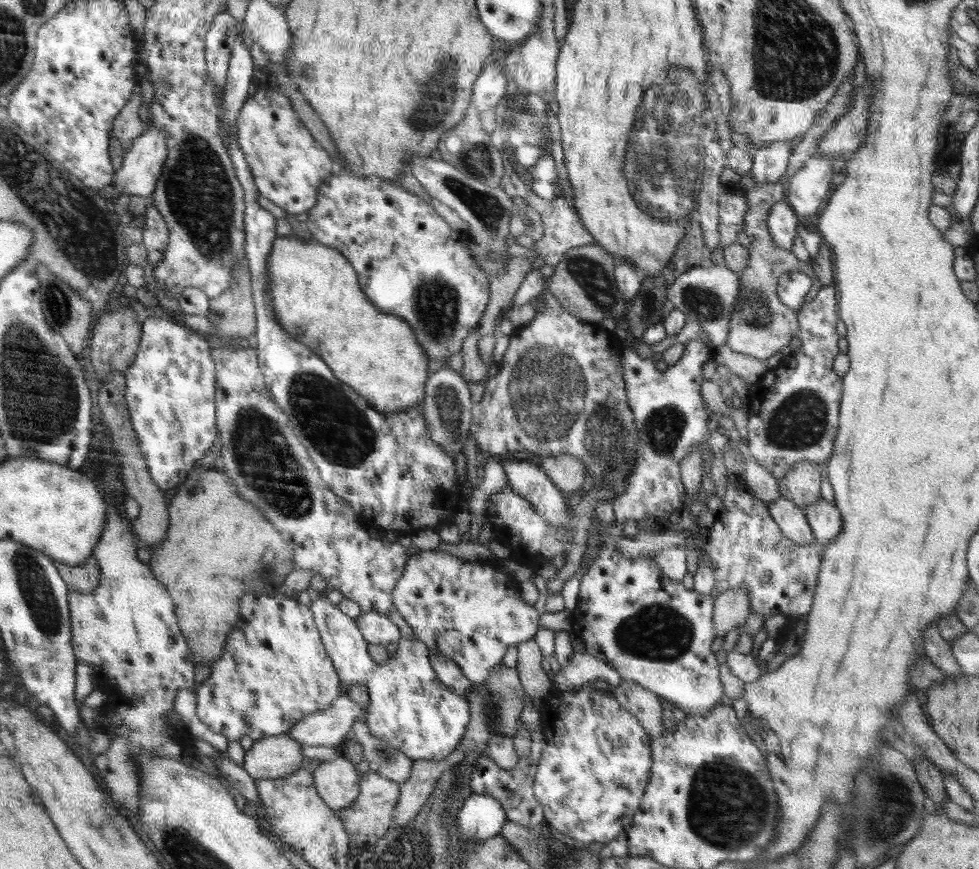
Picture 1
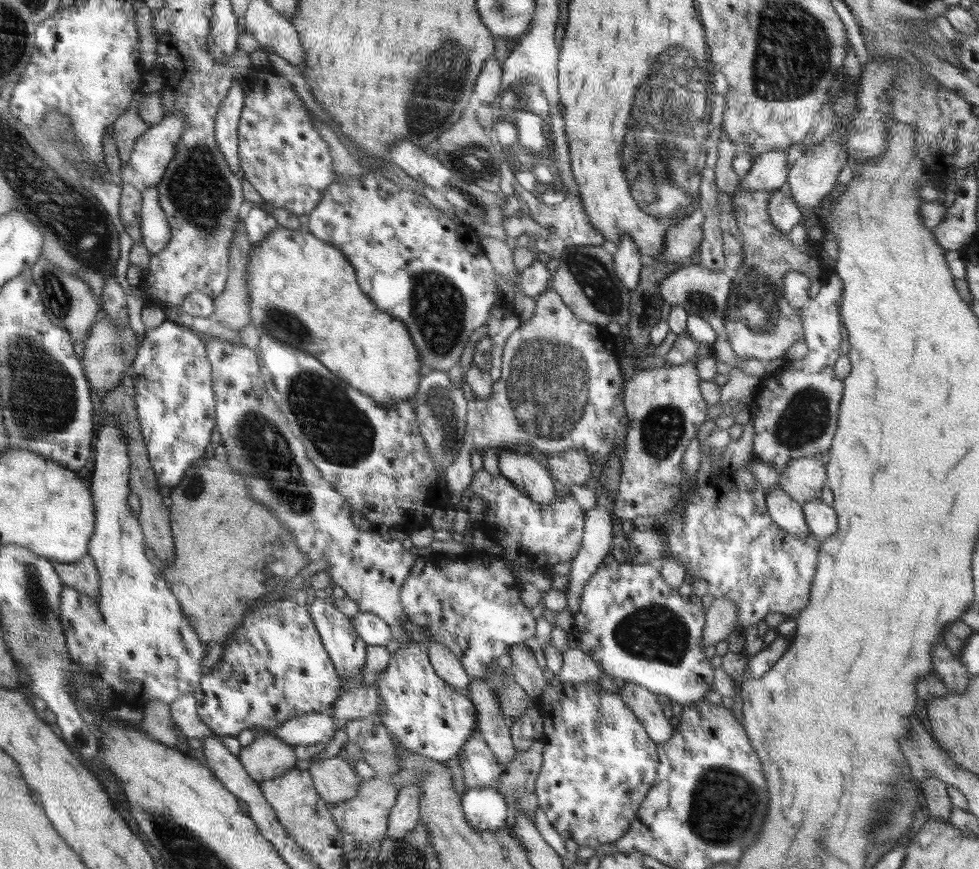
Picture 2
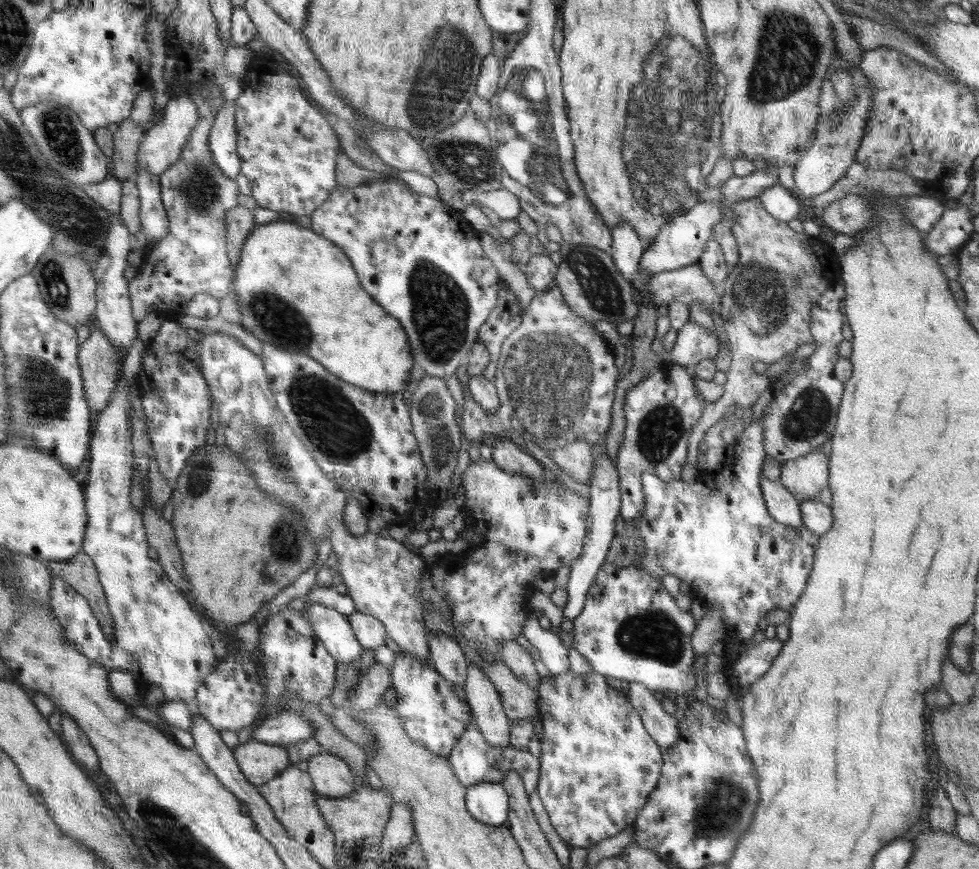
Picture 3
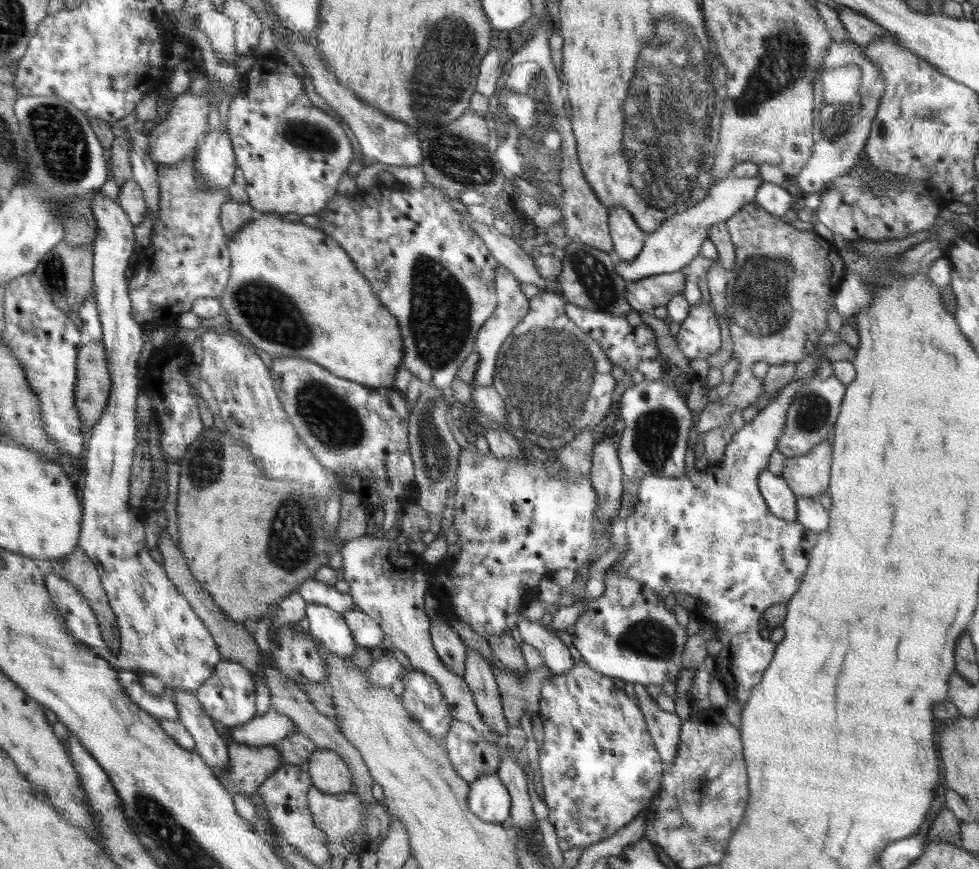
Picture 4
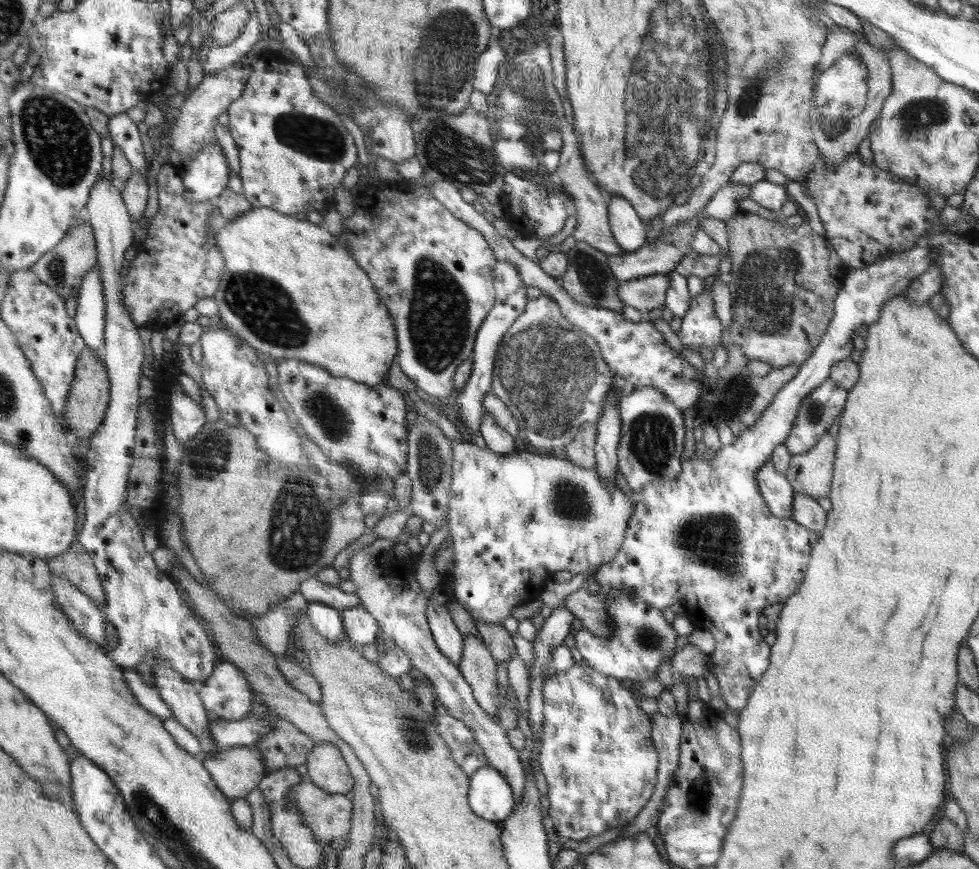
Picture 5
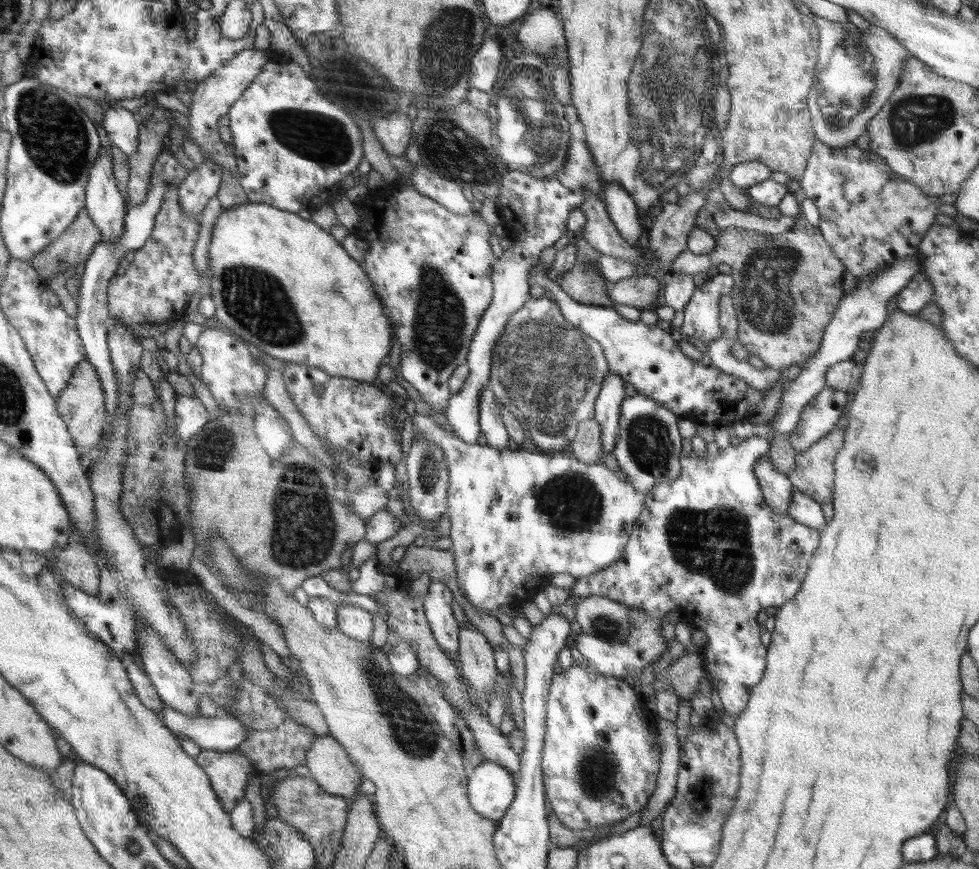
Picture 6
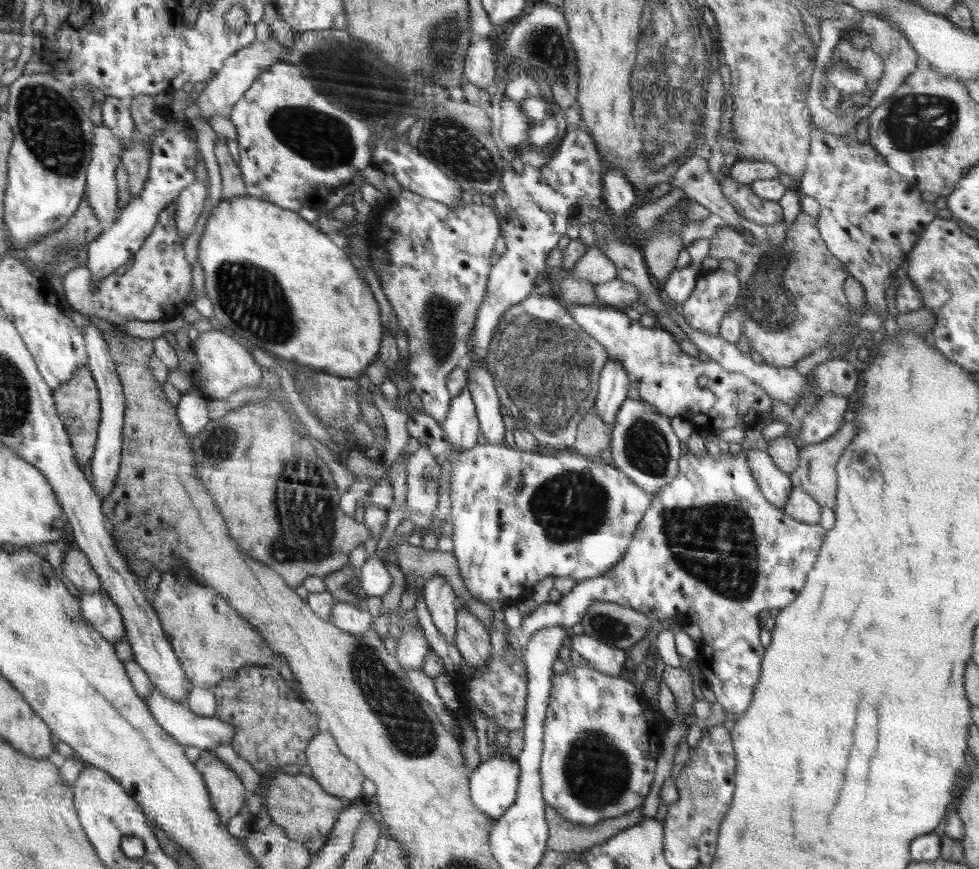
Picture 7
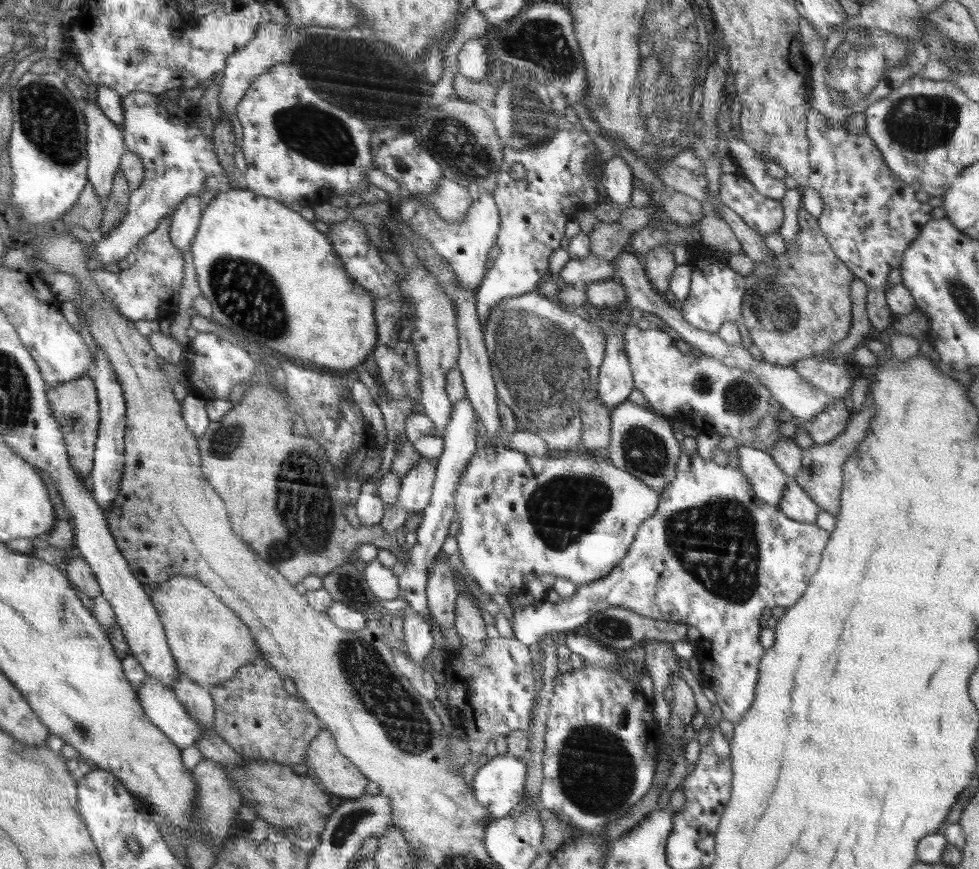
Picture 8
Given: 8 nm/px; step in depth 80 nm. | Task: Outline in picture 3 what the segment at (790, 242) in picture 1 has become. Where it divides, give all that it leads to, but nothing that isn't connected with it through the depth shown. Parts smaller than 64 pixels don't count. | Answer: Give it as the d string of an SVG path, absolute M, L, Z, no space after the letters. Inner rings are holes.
M776 184L765 188L759 194L763 207L776 219L788 223L798 217L799 198L782 185Z

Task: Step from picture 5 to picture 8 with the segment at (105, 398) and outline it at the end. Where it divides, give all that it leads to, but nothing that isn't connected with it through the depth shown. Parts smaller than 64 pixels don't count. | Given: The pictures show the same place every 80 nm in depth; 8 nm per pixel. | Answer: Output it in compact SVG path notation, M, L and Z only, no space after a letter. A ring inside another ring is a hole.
M89 376L69 380L67 383L47 388L47 399L51 411L60 424L63 439L66 441L71 467L79 478L86 478L93 471L94 446L98 443L98 389Z

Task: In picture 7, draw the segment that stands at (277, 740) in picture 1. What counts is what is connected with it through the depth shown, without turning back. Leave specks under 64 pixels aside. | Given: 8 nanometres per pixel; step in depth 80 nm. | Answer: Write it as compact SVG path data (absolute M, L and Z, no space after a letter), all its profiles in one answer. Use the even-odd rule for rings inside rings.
M212 749L202 750L195 766L206 778L214 809L223 817L223 826L226 828L230 822L228 818L236 816L244 804L246 792L242 778L227 762L220 761Z

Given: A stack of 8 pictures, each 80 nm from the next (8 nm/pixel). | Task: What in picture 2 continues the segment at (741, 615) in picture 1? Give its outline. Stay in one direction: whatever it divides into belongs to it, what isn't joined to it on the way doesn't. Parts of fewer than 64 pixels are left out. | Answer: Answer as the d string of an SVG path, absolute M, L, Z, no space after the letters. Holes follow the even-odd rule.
M716 598L707 610L702 633L703 646L712 646L724 640L737 629L737 608L729 598Z

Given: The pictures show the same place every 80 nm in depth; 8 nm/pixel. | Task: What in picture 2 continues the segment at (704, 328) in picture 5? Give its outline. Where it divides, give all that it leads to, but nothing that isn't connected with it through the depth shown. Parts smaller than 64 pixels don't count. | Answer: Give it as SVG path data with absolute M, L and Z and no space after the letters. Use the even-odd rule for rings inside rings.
M683 331L677 335L676 342L665 356L666 363L681 366L692 361L702 361L712 357L713 348L708 344L697 343L690 333Z

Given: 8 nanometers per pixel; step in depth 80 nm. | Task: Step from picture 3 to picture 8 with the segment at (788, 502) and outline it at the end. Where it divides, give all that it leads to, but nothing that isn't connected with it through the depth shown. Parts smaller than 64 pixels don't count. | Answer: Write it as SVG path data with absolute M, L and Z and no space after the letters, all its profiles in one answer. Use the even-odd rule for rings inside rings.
M739 445L737 455L739 469L748 479L754 494L766 504L778 506L790 477L778 468L768 452Z

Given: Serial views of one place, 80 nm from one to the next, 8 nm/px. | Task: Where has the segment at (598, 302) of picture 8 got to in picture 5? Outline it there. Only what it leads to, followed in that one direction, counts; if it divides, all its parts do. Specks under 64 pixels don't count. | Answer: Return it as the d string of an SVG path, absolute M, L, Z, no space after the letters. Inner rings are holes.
M653 274L647 277L624 281L618 288L618 299L644 314L665 304L666 292L670 288L667 274Z

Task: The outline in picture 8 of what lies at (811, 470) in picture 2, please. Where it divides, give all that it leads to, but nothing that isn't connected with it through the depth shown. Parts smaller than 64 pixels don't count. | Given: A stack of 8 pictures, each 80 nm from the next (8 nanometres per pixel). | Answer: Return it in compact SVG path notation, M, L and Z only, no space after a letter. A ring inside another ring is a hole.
M868 403L862 411L856 411L856 414L851 416L844 432L838 435L832 442L818 446L815 445L803 451L801 471L794 477L793 481L798 483L808 493L808 496L821 510L827 510L834 516L838 516L844 482L843 464L851 453L859 447L864 437L868 435L868 425L872 423L874 413L875 408L872 404Z

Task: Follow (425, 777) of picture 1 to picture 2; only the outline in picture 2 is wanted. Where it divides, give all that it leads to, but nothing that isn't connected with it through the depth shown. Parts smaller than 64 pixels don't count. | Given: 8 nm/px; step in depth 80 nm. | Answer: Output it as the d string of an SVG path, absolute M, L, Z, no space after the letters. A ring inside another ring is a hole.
M422 783L408 784L408 787L399 790L395 806L391 808L386 836L390 839L404 839L414 831L419 820L420 798Z

